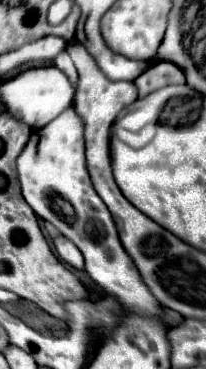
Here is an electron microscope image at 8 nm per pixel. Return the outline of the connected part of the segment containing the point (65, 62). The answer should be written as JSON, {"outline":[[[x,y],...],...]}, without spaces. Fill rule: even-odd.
{"outline":[[[67,50],[61,51],[57,57],[53,60],[53,65],[62,70],[70,79],[75,90],[77,89],[78,73],[71,60],[71,57],[67,53]]]}

